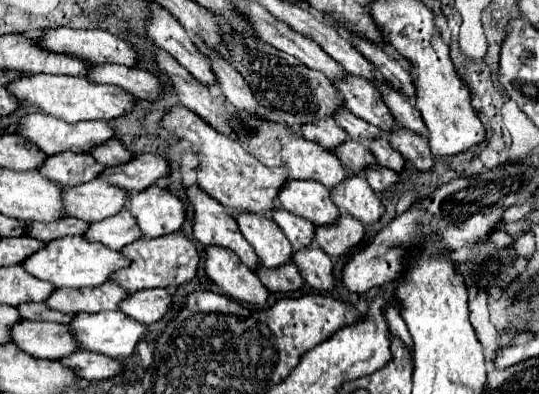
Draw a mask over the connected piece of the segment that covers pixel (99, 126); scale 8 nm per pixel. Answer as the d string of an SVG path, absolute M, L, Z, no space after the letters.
M30 113L18 119L18 129L16 133L20 133L22 137L26 137L26 141L30 141L32 145L36 145L40 151L44 151L46 155L52 153L60 153L60 151L74 151L74 153L88 153L92 147L90 145L98 145L108 141L110 137L114 137L114 129L106 123L106 121L78 121L78 123L66 123L62 119L56 117L48 117L44 113Z

